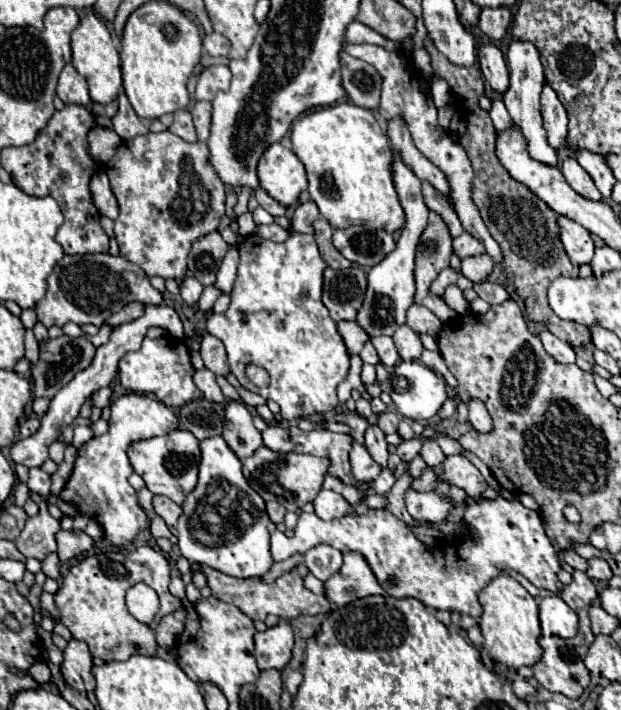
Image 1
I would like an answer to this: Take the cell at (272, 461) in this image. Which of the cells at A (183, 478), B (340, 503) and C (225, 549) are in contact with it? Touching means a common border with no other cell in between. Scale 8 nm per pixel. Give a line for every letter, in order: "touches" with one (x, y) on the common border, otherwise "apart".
A: apart
B: touches (317, 494)
C: touches (249, 483)

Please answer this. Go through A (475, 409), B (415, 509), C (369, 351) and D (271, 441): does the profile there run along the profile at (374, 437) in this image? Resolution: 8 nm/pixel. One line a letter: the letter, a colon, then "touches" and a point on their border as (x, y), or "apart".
A: apart
B: apart
C: apart
D: apart

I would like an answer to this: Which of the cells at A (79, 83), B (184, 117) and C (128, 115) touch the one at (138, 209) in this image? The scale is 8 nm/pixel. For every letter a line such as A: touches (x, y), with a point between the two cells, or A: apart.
A: apart
B: touches (180, 137)
C: touches (135, 136)

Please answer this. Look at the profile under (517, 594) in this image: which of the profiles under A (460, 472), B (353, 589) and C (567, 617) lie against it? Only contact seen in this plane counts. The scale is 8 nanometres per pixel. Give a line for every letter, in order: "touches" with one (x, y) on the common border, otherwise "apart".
A: apart
B: touches (483, 589)
C: touches (538, 616)

